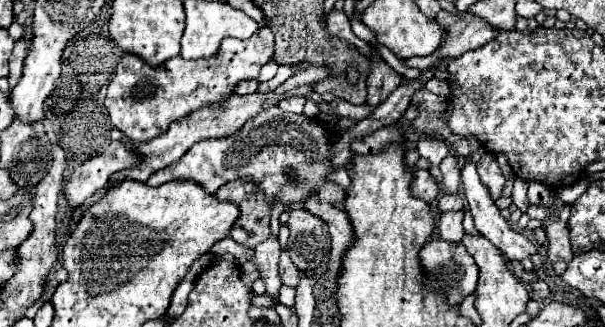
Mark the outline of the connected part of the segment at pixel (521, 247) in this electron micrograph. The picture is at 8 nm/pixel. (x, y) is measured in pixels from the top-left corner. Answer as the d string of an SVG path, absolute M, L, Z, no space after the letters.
M466 165L462 169L462 187L476 229L484 237L488 237L498 249L502 249L506 259L520 261L536 251L536 245L532 245L524 235L514 233L508 221L500 215L500 209L490 197L490 189L480 181L476 173L476 165Z

